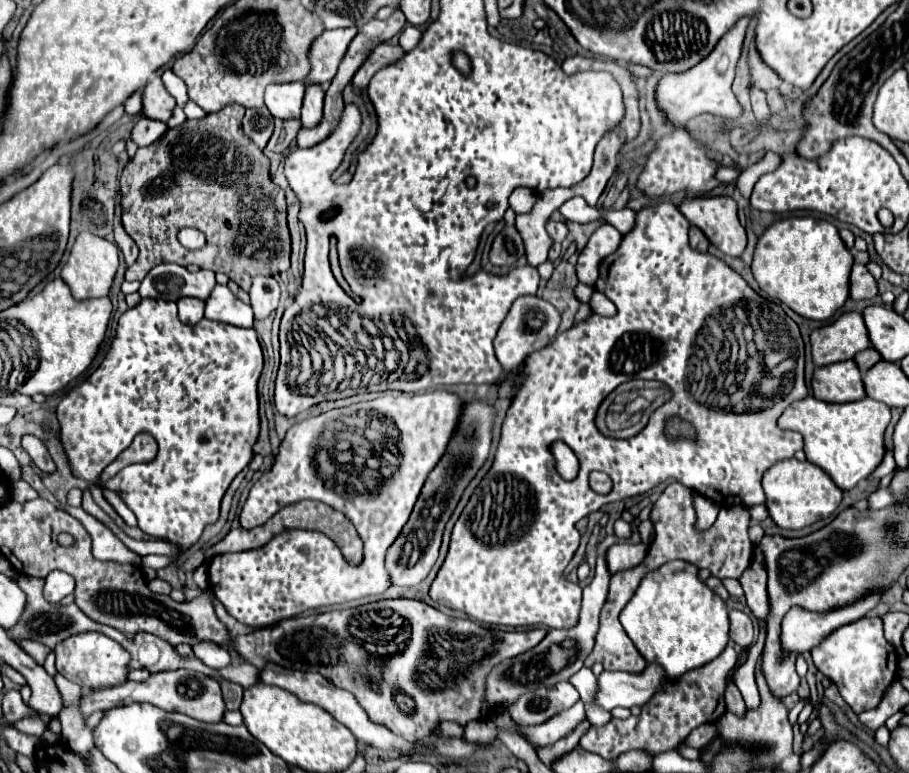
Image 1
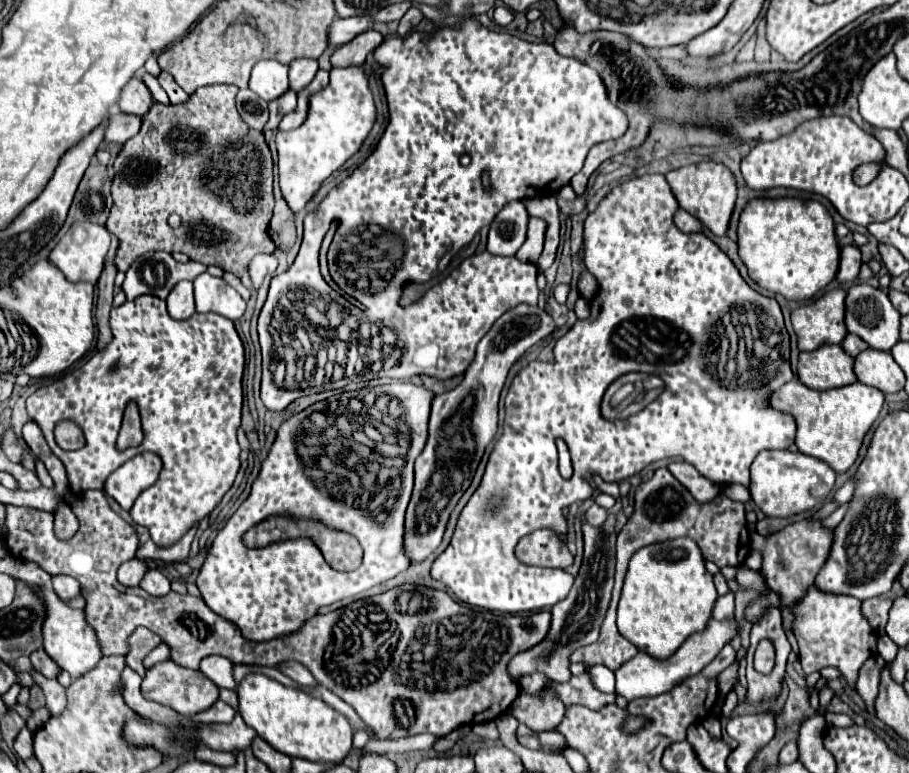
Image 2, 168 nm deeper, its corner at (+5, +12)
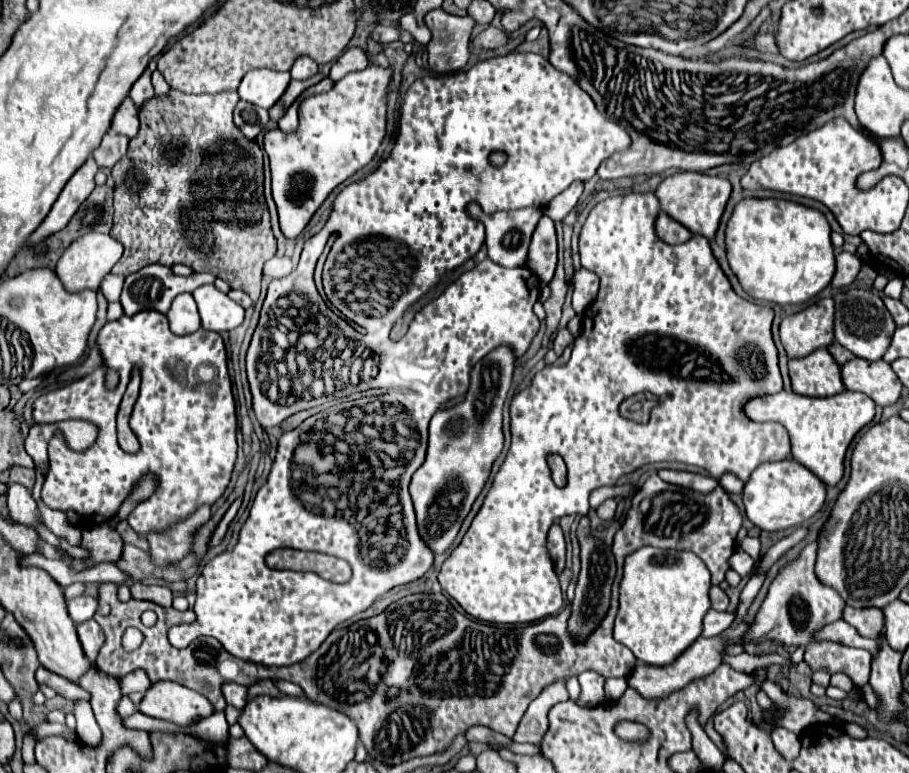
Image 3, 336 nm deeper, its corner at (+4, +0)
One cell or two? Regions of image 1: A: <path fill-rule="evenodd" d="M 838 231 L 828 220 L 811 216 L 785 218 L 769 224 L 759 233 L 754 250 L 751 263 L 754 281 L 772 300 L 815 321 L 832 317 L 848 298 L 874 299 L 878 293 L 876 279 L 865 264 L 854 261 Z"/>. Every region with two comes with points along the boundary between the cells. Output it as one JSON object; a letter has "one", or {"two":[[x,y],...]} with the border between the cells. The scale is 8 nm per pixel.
{"A":{"two":[[855,262],[851,266],[849,273],[849,297]]}}

